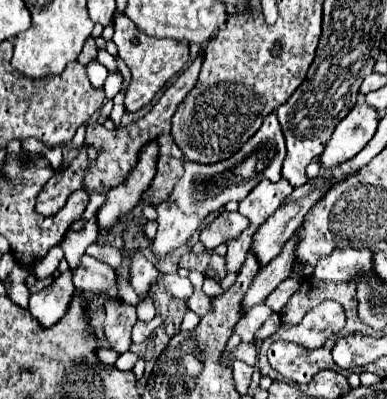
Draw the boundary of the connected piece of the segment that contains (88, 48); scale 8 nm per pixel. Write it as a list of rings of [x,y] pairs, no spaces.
[[[89,38],[87,42],[85,42],[85,46],[83,46],[83,54],[77,58],[83,66],[87,66],[89,62],[93,62],[93,60],[97,60],[97,46],[95,46],[95,40],[93,38]]]

